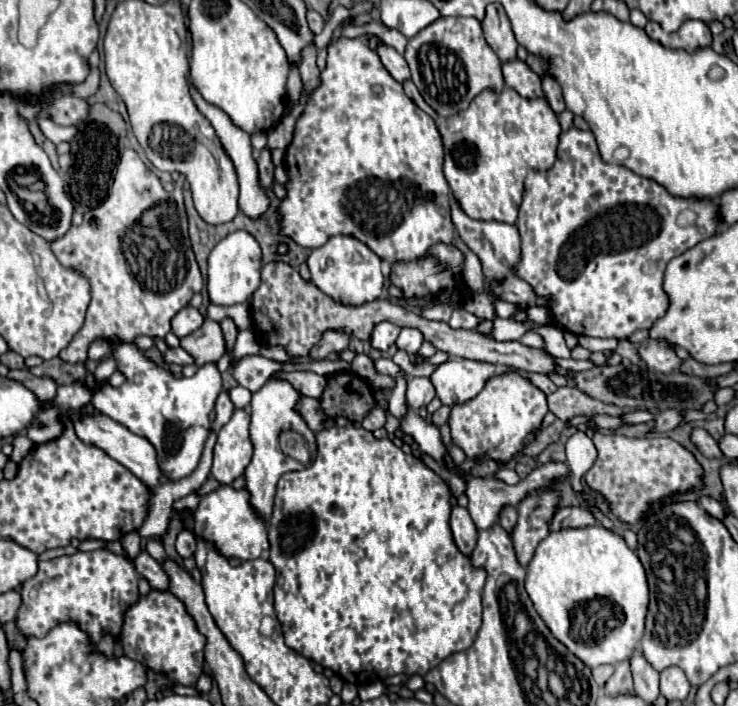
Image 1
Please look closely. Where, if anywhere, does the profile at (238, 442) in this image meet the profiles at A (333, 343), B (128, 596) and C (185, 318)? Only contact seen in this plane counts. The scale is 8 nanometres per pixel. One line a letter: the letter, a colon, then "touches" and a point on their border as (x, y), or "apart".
A: apart
B: apart
C: apart

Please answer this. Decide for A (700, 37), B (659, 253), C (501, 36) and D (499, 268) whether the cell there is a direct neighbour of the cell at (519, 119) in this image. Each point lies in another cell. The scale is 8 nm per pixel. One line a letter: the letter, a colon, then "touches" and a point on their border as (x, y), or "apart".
A: apart
B: touches (537, 170)
C: apart
D: touches (478, 219)

